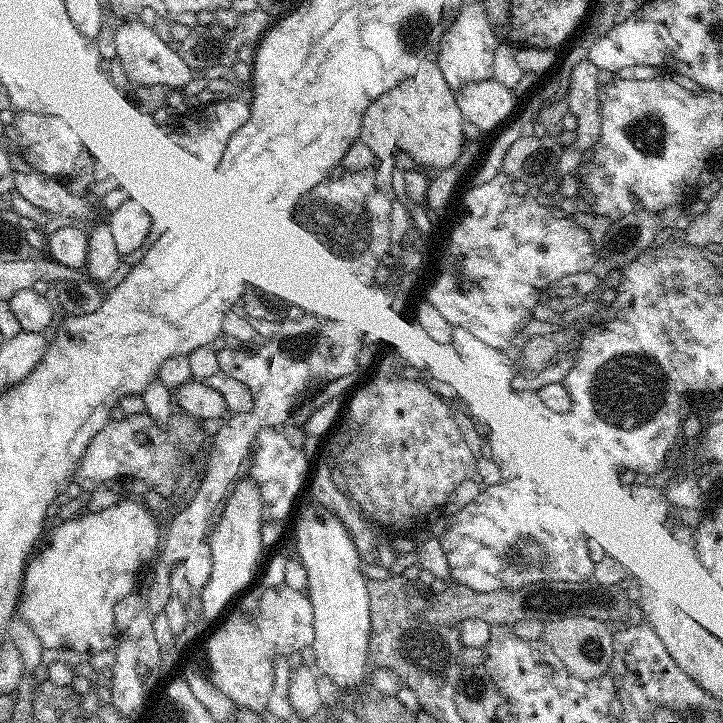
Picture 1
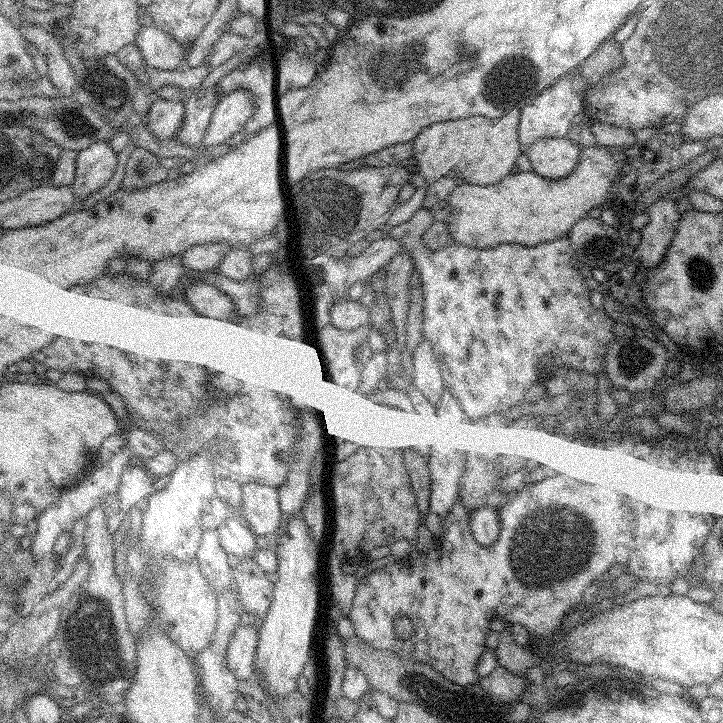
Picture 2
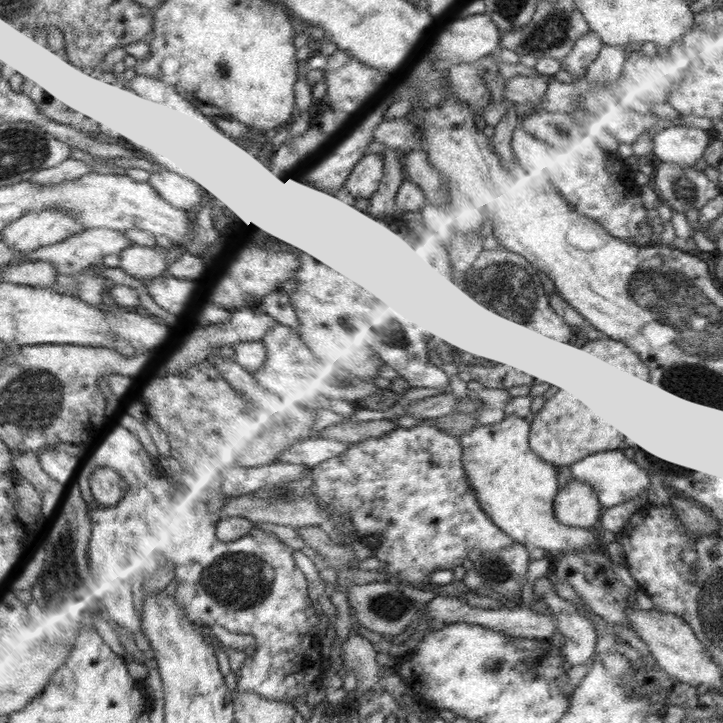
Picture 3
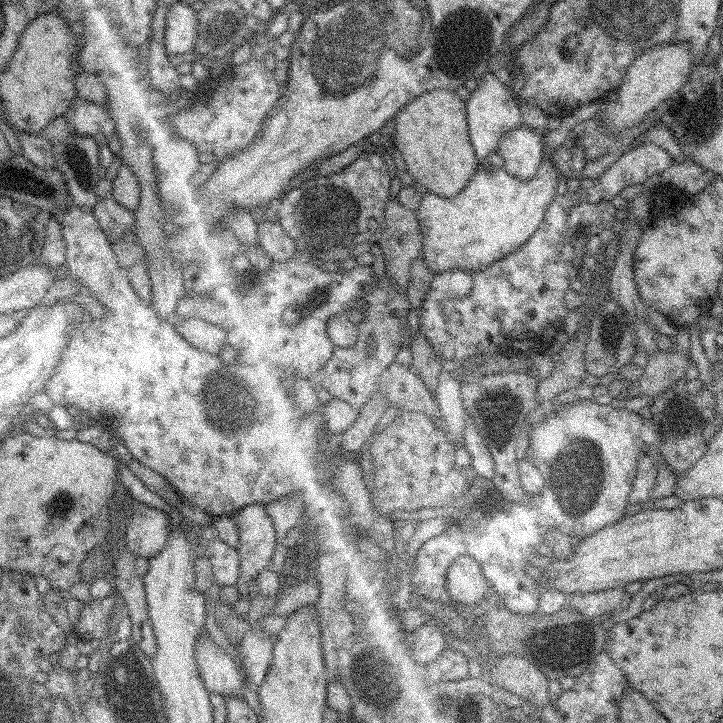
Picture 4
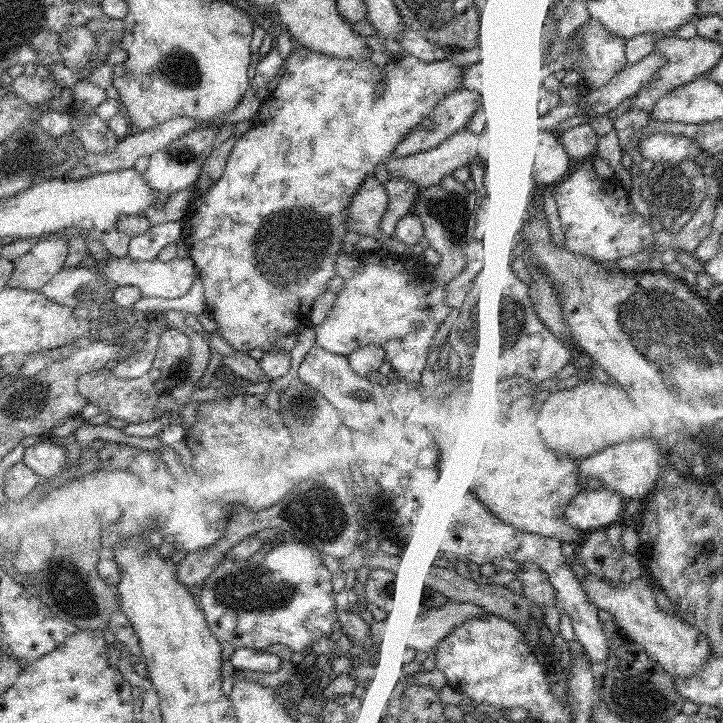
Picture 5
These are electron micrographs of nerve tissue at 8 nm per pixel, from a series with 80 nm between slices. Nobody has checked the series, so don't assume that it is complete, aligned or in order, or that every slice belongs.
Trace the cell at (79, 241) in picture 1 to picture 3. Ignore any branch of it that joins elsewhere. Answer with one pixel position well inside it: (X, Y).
(519, 89)

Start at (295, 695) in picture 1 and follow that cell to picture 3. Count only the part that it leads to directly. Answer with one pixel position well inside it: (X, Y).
(38, 275)

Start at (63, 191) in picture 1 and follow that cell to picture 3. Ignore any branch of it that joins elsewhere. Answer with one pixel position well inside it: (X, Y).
(610, 59)

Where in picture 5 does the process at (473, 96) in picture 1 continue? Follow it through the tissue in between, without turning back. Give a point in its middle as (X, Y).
(590, 510)

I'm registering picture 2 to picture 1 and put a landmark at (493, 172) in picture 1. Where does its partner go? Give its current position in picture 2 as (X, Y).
(551, 237)

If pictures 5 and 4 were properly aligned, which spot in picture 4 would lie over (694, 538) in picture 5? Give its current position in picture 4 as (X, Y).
(557, 65)

